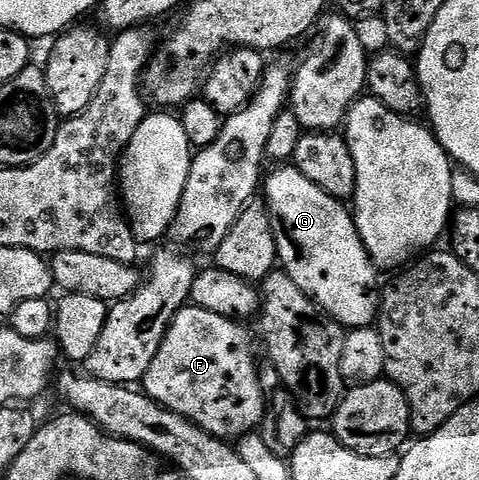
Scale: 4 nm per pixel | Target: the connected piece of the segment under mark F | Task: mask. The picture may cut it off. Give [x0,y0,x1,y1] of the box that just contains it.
[140,306,268,438]

